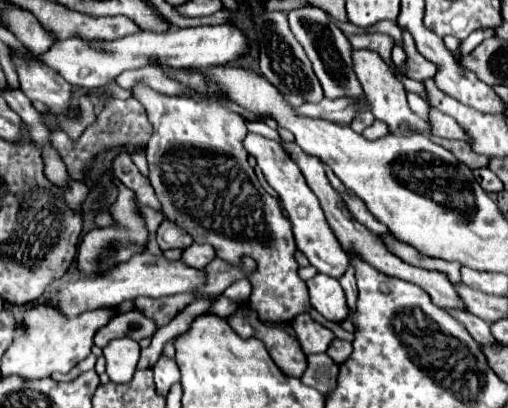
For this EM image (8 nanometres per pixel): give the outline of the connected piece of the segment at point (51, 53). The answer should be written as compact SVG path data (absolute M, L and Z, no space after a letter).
M203 25L203 27L185 27L185 29L171 29L167 33L153 33L141 31L135 35L127 35L115 41L101 41L101 39L65 39L55 41L49 51L41 55L33 55L35 61L51 67L59 73L67 83L81 87L81 89L95 89L107 85L117 79L127 69L133 67L149 67L153 61L163 63L167 67L217 67L219 63L227 63L235 59L239 53L245 53L247 39L245 35L233 25Z

